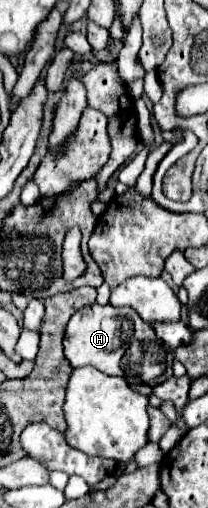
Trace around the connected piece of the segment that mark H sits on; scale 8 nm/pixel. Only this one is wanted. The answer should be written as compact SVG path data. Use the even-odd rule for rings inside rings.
M91 304L77 310L67 324L63 346L65 356L73 368L93 366L109 376L123 376L129 384L155 386L171 376L171 352L167 350L167 346L163 346L163 342L159 342L159 338L155 338L153 326L149 322L143 322L143 318L139 318L139 314L131 308Z

